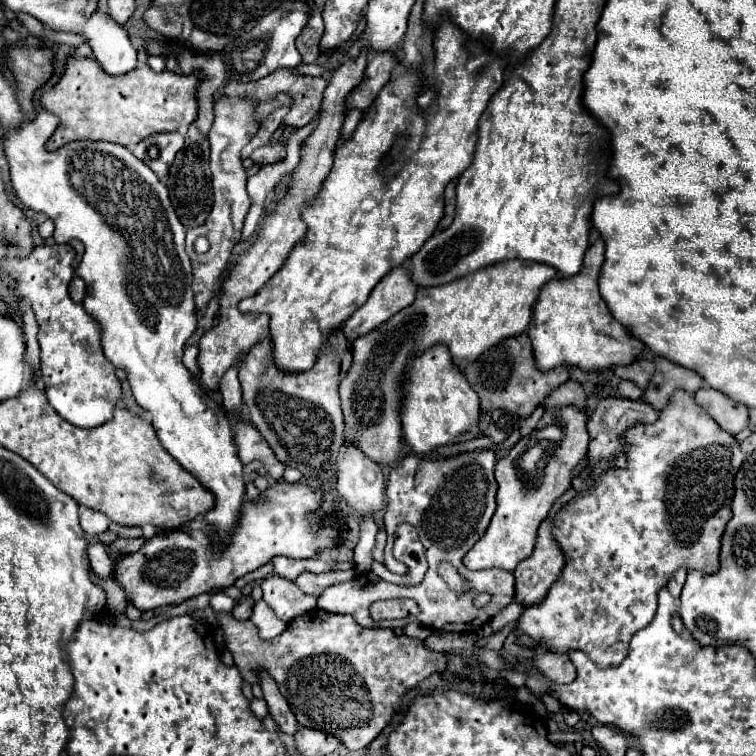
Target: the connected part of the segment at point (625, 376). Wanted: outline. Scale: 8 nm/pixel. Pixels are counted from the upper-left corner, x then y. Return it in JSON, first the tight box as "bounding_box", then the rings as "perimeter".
{"bounding_box":[613,360,655,390],"perimeter":[[[641,360],[641,362],[633,362],[629,366],[617,366],[613,370],[621,380],[629,380],[629,382],[635,382],[641,390],[647,388],[647,384],[651,382],[651,376],[655,372],[655,364],[653,362],[647,362],[647,360]]]}

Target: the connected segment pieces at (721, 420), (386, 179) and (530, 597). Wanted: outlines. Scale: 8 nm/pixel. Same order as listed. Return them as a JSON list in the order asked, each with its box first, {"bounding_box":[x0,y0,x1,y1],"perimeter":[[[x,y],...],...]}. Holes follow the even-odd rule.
[{"bounding_box":[695,388,749,436],"perimeter":[[[701,388],[699,392],[695,392],[695,402],[703,406],[725,432],[733,436],[749,426],[749,408],[733,402],[713,388]]]},{"bounding_box":[239,22,505,372],"perimeter":[[[443,22],[437,30],[437,36],[433,40],[433,46],[435,46],[435,76],[437,76],[437,98],[435,98],[435,104],[431,104],[427,110],[419,110],[417,108],[417,102],[415,102],[415,96],[421,92],[419,90],[419,76],[413,72],[413,70],[405,70],[405,68],[399,68],[401,72],[397,72],[385,86],[383,90],[377,94],[375,102],[371,104],[371,108],[363,114],[357,130],[353,132],[353,136],[349,140],[339,140],[337,148],[335,148],[335,158],[333,158],[333,168],[329,172],[329,176],[325,178],[317,198],[313,200],[313,204],[309,208],[303,210],[303,220],[307,224],[307,236],[305,240],[301,240],[301,244],[297,244],[293,248],[293,252],[289,254],[289,258],[285,260],[283,268],[273,276],[273,280],[269,280],[269,284],[265,284],[265,288],[261,288],[261,292],[257,292],[257,296],[253,298],[245,298],[239,302],[239,310],[241,312],[265,312],[269,314],[269,332],[271,332],[271,344],[273,344],[273,358],[275,358],[275,364],[279,370],[283,372],[307,372],[315,362],[317,362],[317,356],[319,356],[319,350],[323,348],[323,344],[329,340],[329,334],[333,334],[337,328],[341,328],[341,324],[351,318],[351,314],[361,308],[369,294],[373,292],[373,288],[397,266],[405,264],[421,246],[423,242],[437,230],[437,224],[439,220],[443,218],[443,190],[445,186],[449,184],[449,180],[457,178],[463,170],[469,168],[471,160],[473,160],[473,154],[475,154],[475,144],[477,144],[477,126],[479,126],[479,118],[483,114],[483,110],[487,108],[487,102],[491,100],[491,96],[503,86],[505,82],[505,60],[497,58],[493,52],[489,52],[485,46],[477,44],[477,42],[471,42],[455,24],[451,22]],[[397,134],[405,134],[409,136],[407,140],[407,146],[395,156],[397,160],[389,164],[389,168],[385,168],[385,172],[379,172],[379,164],[381,160],[389,154],[391,146],[395,144],[395,138]]]},{"bounding_box":[515,516,565,606],"perimeter":[[[555,516],[541,522],[533,554],[515,568],[515,602],[521,606],[541,604],[563,570],[565,556],[553,536],[553,528]]]}]

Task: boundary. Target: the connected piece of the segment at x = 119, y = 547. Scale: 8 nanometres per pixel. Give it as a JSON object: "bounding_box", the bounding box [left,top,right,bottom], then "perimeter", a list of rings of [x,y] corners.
{"bounding_box":[113,538,145,554],"perimeter":[[[117,538],[117,540],[113,542],[113,548],[115,548],[117,552],[127,554],[127,552],[137,552],[143,544],[145,544],[145,538]]]}

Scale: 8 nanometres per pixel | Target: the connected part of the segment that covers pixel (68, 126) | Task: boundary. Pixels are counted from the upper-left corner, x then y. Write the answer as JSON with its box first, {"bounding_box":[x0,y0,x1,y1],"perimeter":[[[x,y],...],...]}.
{"bounding_box":[41,58,197,150],"perimeter":[[[67,58],[59,82],[41,94],[45,110],[59,116],[59,126],[47,140],[47,150],[59,150],[75,140],[117,142],[133,150],[143,138],[159,132],[187,128],[197,116],[195,76],[183,76],[169,70],[153,72],[149,66],[135,68],[125,76],[109,76],[93,58]]]}

